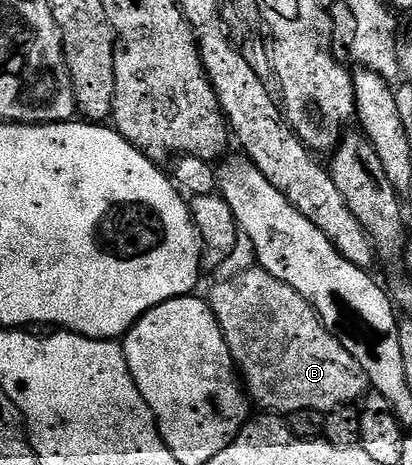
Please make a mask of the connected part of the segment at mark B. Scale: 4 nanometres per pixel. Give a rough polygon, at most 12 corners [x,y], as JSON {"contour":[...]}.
{"contour":[[259,267],[210,304],[247,396],[325,414],[369,392],[358,359]]}

